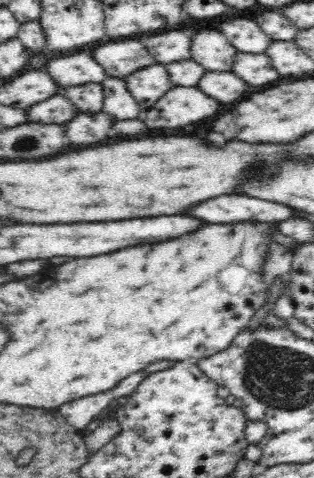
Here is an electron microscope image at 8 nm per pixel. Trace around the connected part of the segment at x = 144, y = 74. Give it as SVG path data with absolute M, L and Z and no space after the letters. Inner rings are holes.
M150 65L146 69L139 69L126 77L126 85L142 109L152 107L166 91L174 87L164 65Z

